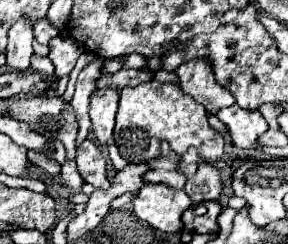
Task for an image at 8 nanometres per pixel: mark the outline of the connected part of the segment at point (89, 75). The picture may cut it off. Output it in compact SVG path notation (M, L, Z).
M96 57L92 63L88 63L76 81L76 93L72 97L72 107L76 113L76 121L78 121L78 137L76 137L76 145L82 145L84 139L88 137L88 129L90 129L90 117L88 117L88 101L92 95L92 89L96 89L96 81L102 75L102 65L104 61L100 61L100 57Z

